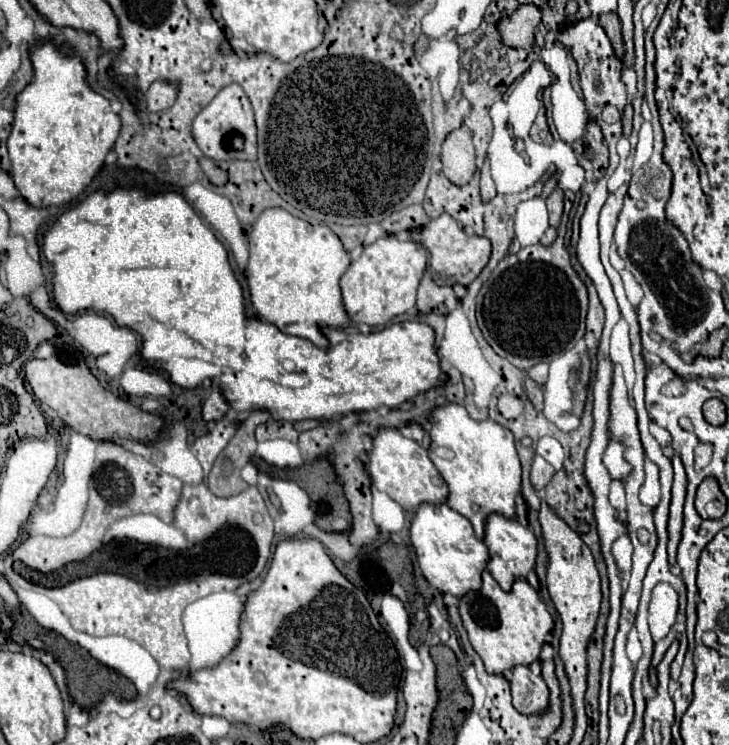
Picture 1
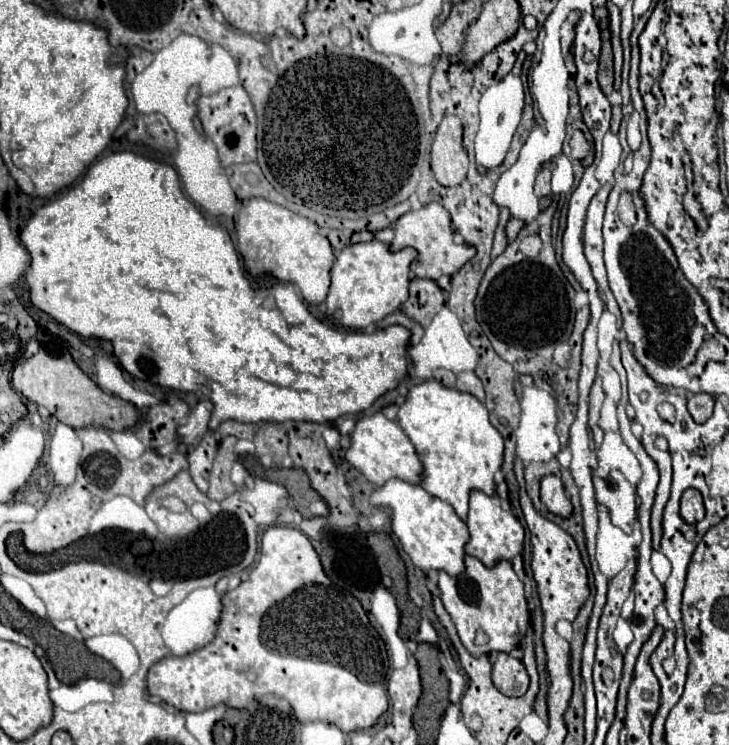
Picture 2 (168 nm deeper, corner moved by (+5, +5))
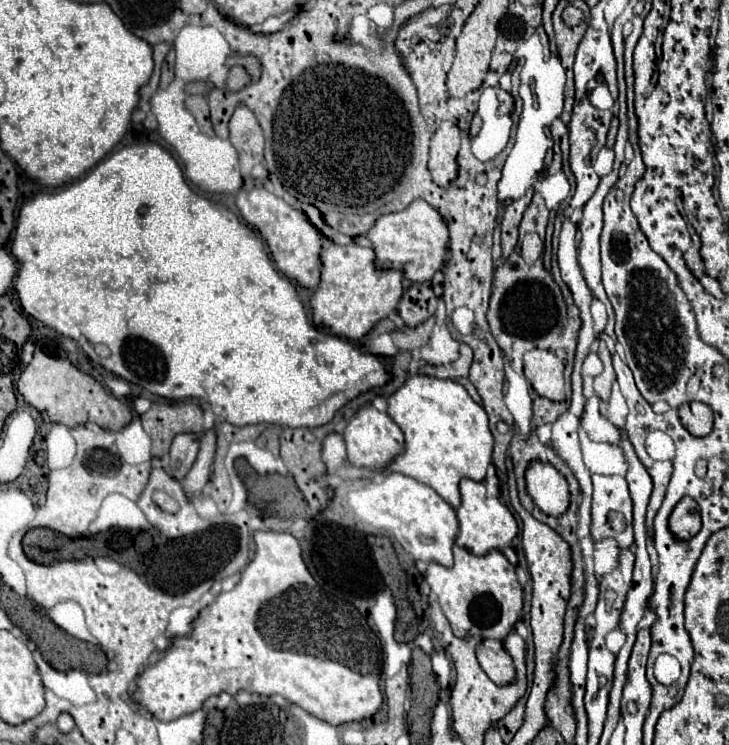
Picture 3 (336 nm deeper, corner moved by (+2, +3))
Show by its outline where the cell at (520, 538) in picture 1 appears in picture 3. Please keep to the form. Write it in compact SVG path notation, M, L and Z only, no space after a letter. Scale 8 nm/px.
M462 479L460 493L462 493L462 505L456 509L456 515L460 521L456 545L468 549L474 555L486 555L492 549L504 551L518 535L518 523L510 513L510 509L502 505L496 497L486 497L486 487L470 479Z

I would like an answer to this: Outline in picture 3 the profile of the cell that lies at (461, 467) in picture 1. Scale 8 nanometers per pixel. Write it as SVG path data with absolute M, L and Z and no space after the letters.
M412 375L406 383L388 397L388 415L396 421L406 437L404 453L394 459L394 463L382 471L368 471L356 467L344 467L338 471L344 479L376 479L386 473L404 473L428 487L432 487L450 507L458 509L460 499L460 479L484 481L486 469L492 463L494 437L488 427L488 415L482 405L478 405L468 391L452 379L434 379Z

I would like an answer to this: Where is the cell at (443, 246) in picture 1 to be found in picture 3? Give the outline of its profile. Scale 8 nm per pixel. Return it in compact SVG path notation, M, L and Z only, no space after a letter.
M418 199L404 211L382 215L366 235L376 251L378 269L402 269L408 281L432 281L436 271L446 265L448 253L448 223L426 201Z

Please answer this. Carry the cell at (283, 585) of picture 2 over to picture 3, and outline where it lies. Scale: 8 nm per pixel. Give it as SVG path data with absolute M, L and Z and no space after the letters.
M256 531L254 543L256 555L242 571L240 583L232 591L220 593L214 603L200 613L192 637L176 639L154 667L144 669L136 681L138 691L134 699L146 705L146 709L160 721L174 721L182 715L194 713L202 709L204 701L212 695L236 695L240 691L282 695L330 725L370 719L384 703L380 691L382 649L376 633L368 627L356 607L352 613L354 617L344 617L342 605L328 601L316 579L310 575L302 559L300 541L294 535Z

